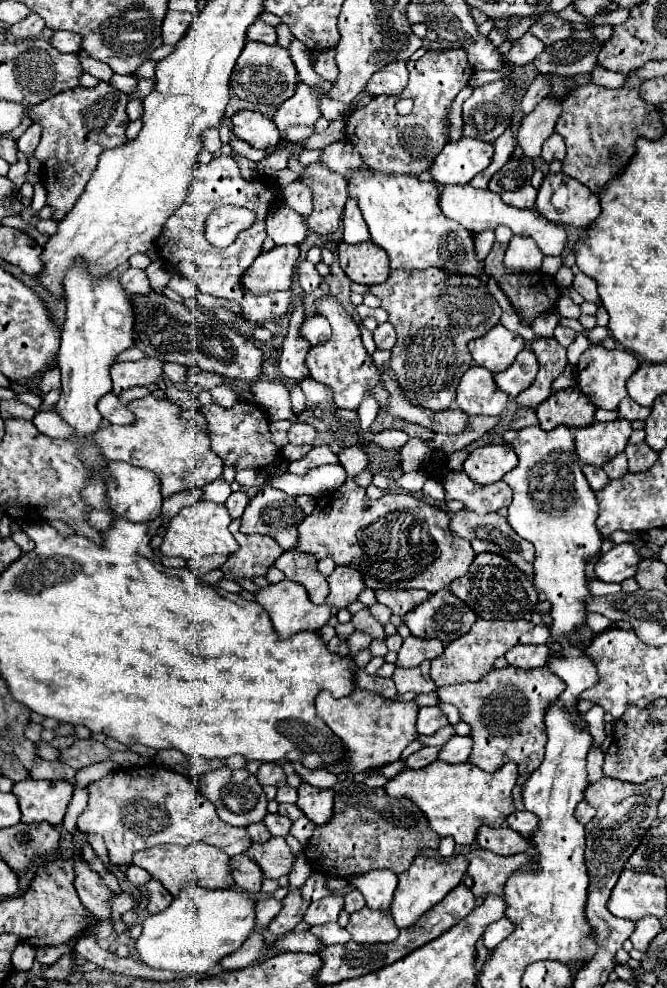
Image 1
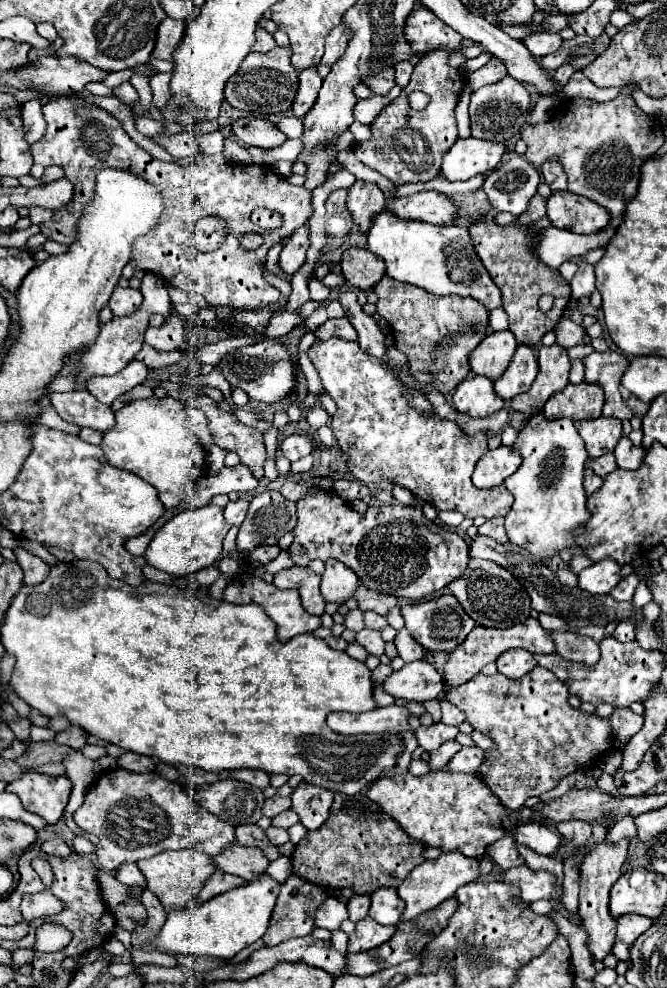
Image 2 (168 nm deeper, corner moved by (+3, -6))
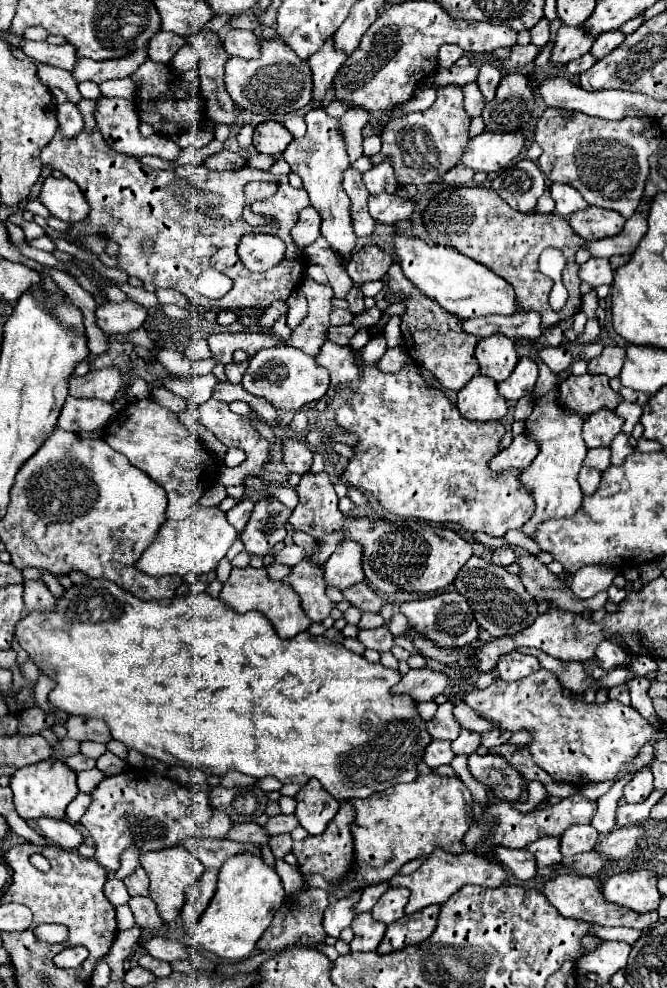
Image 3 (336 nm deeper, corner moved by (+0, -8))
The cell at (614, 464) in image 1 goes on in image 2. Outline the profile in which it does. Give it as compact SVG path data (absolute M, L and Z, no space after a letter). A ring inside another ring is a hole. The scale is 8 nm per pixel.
M604 453L600 459L590 461L590 467L592 467L592 471L596 471L596 473L604 479L604 477L606 477L608 473L612 473L618 465L616 465L616 459L614 459L612 453Z

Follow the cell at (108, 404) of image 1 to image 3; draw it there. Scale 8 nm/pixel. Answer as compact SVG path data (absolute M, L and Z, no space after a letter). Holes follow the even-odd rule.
M67 397L59 415L57 427L63 431L103 431L115 417L113 405L97 399Z

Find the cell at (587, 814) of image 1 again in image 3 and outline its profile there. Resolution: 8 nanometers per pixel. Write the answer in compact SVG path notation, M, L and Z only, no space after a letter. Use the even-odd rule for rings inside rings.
M591 825L569 827L561 835L561 853L563 853L563 857L573 857L577 853L591 851L597 843L597 837L599 837L599 833Z

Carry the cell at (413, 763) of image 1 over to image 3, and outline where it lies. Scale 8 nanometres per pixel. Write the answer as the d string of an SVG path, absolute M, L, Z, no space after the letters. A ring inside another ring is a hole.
M461 729L459 737L451 741L451 749L455 755L471 755L479 747L479 733L471 733L467 729Z

